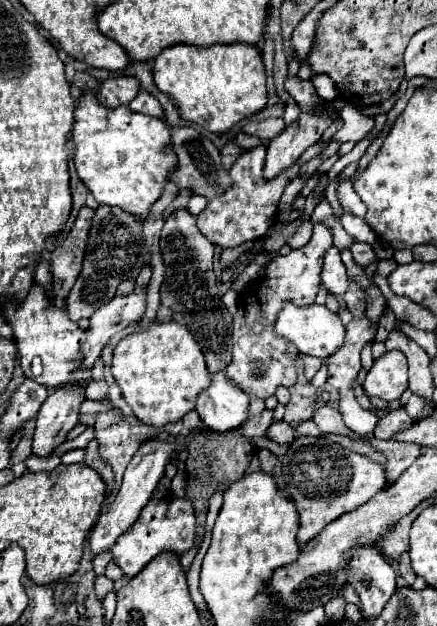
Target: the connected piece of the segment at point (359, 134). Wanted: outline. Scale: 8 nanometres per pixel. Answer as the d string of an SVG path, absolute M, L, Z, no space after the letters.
M348 107L348 111L344 111L344 127L334 135L332 141L340 141L340 143L352 141L352 143L358 143L372 129L374 129L374 117L362 115L356 107Z

